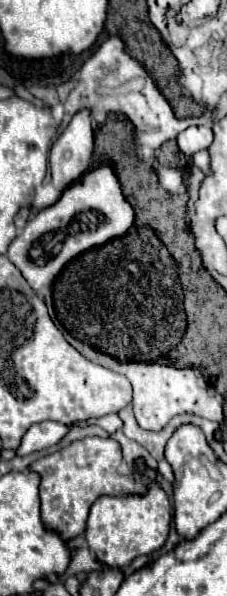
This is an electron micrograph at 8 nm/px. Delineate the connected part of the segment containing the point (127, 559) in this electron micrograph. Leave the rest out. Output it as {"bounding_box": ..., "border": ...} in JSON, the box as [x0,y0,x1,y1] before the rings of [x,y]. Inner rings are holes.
{"bounding_box":[86,461,170,569],"border":[[[138,461],[138,469],[142,477],[148,481],[148,493],[132,495],[132,497],[100,497],[88,515],[86,525],[86,541],[90,549],[96,553],[96,559],[104,565],[124,569],[128,567],[136,557],[148,555],[158,551],[170,533],[170,501],[168,495],[152,481],[154,471],[150,471],[142,461]]]}

